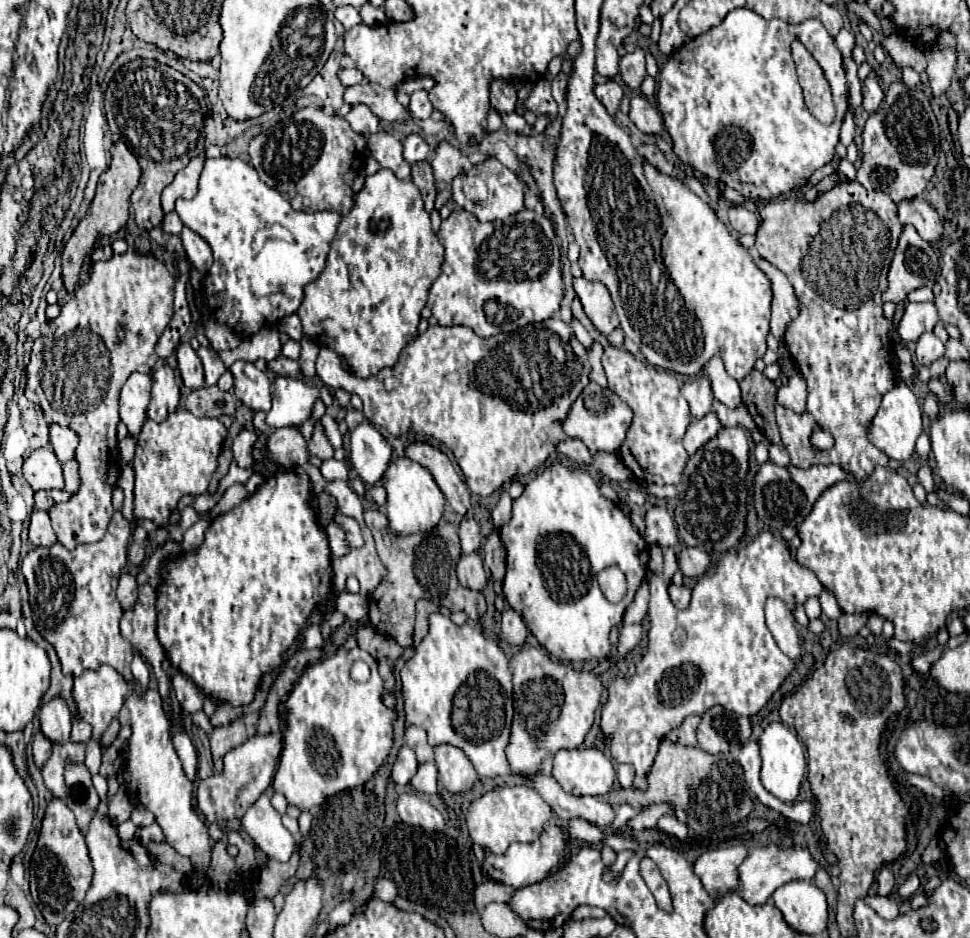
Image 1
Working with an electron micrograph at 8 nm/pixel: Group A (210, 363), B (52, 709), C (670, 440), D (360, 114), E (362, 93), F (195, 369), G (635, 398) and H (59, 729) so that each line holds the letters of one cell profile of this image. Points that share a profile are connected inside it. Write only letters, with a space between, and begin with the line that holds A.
A
B H
C G
D
E
F

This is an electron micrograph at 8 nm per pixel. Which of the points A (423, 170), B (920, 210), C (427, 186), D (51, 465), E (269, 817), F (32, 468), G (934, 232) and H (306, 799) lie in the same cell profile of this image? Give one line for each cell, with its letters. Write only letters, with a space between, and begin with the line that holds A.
A C
B G
D F
E
H

